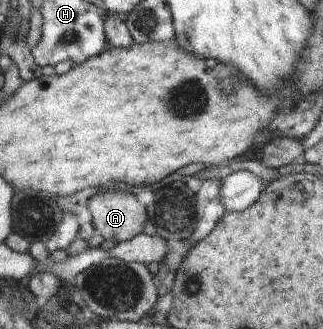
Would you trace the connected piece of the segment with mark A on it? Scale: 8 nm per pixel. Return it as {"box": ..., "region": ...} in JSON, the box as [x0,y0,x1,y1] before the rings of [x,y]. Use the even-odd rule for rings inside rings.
{"box":[88,189,146,242],"region":[[[104,189],[89,199],[88,207],[95,231],[104,239],[126,242],[145,230],[146,209],[134,194]]]}

